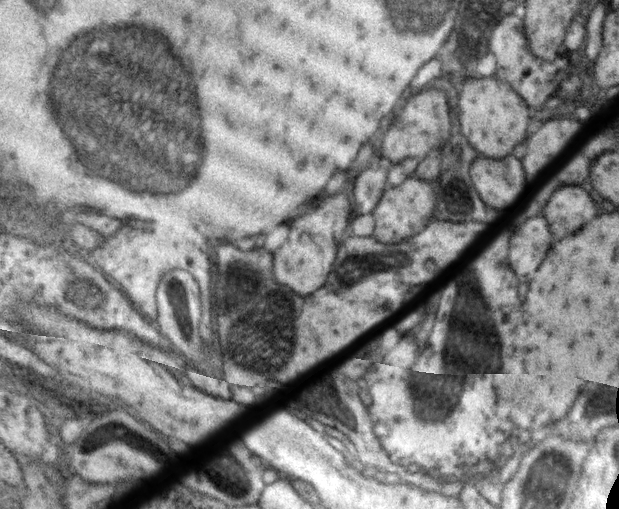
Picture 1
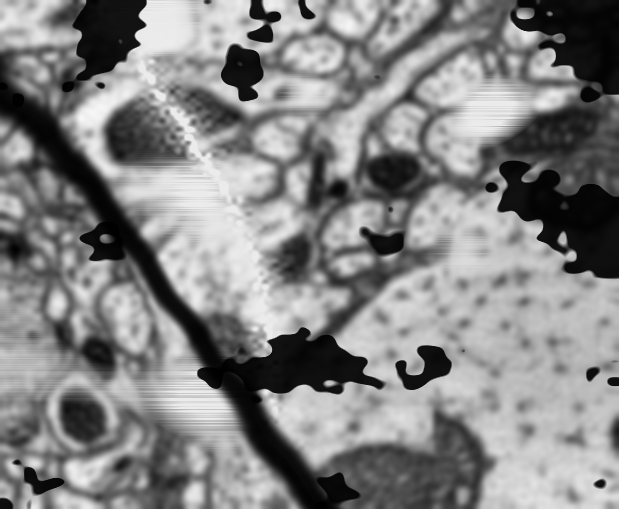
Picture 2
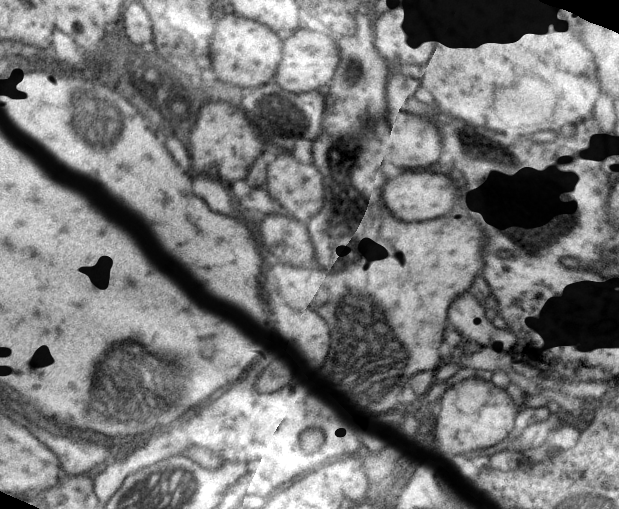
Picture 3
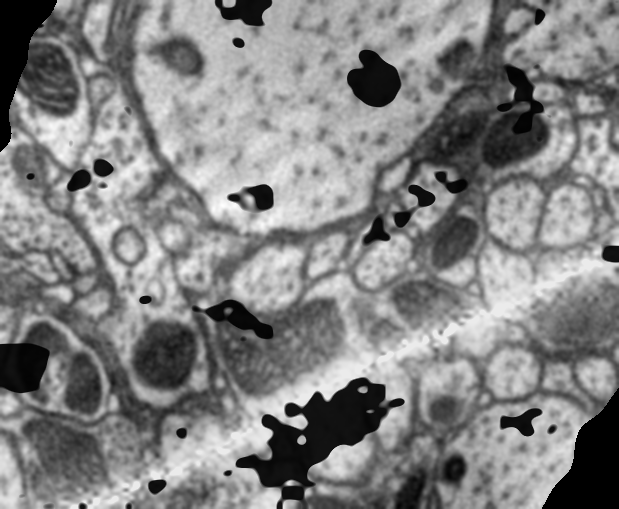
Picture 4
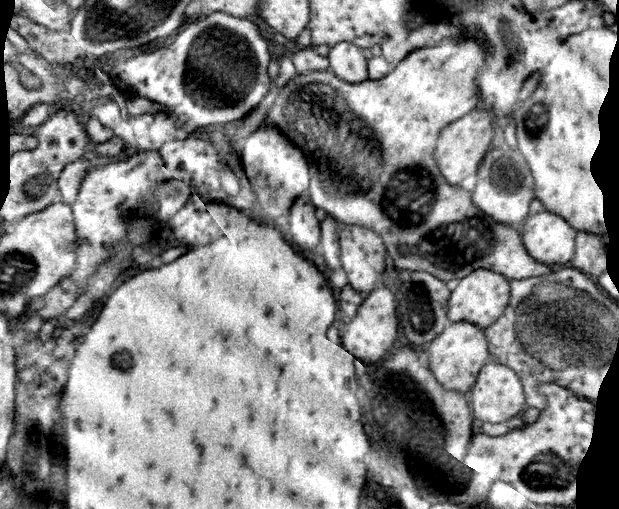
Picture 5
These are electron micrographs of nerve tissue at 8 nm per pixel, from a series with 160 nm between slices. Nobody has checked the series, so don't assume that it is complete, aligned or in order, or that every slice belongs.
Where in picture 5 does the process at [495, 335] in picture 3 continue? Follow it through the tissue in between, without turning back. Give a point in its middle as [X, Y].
[345, 62]

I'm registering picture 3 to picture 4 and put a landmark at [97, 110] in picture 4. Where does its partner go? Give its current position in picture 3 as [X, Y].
[194, 445]

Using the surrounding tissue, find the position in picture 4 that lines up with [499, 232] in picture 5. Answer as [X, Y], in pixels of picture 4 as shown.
[471, 366]

